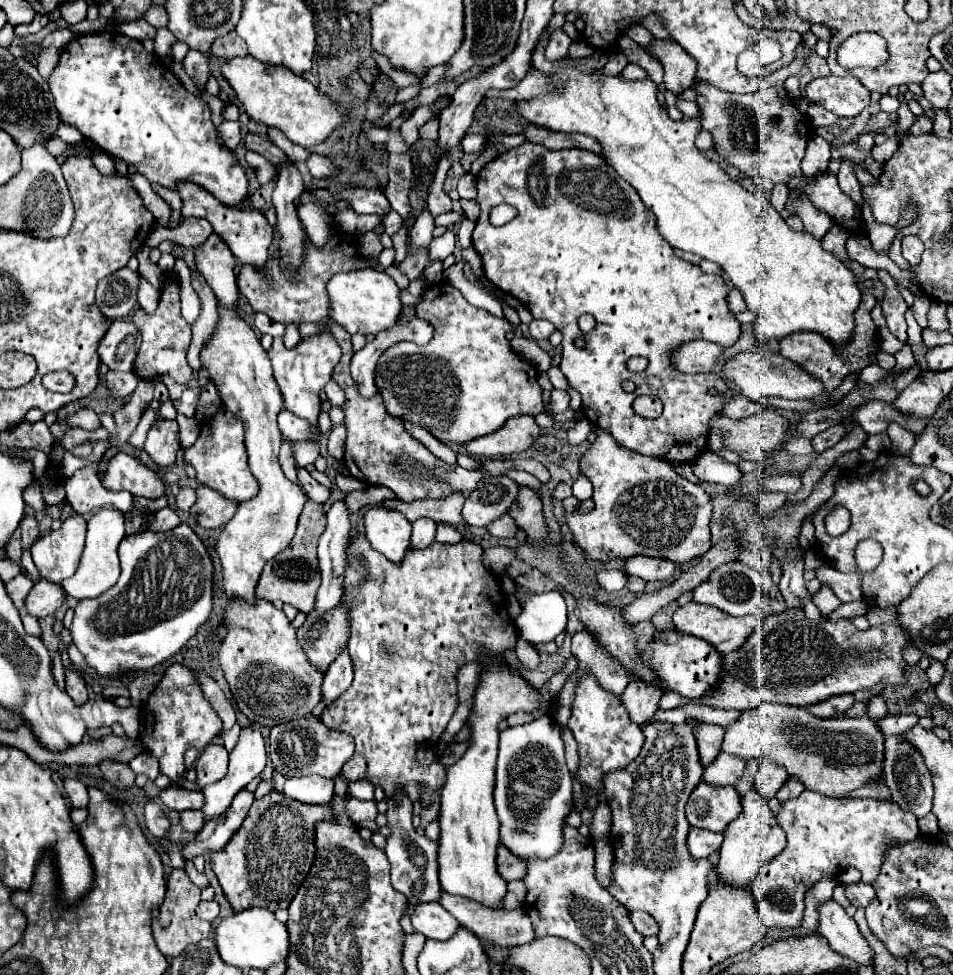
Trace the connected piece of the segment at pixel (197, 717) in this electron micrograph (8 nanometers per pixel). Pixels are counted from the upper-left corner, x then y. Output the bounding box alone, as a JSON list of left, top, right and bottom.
[141,663,221,781]

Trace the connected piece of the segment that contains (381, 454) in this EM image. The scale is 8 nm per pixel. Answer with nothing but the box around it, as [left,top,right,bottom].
[325,323,549,501]

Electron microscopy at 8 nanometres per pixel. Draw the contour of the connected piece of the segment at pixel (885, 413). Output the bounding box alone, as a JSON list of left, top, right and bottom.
[851,401,927,435]

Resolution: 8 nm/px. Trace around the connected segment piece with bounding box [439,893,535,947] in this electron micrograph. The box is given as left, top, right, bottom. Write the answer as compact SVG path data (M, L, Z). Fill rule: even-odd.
M443 893L439 903L469 931L473 931L481 941L485 941L487 945L493 947L515 947L515 945L525 945L531 943L533 937L533 927L531 921L527 917L527 913L523 909L515 909L515 911L503 911L503 909L489 909L483 907L481 903L475 903L467 897L459 897L459 895L449 895Z

